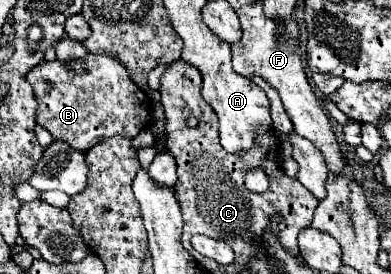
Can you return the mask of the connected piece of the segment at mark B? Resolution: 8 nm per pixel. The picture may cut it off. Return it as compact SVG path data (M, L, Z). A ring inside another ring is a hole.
M87 54L87 58L81 58L79 62L59 62L59 60L41 62L39 66L31 68L31 72L27 74L27 82L33 87L33 94L37 98L35 122L45 130L49 130L49 134L55 140L63 140L79 152L87 152L91 150L91 146L95 146L95 142L101 142L115 134L125 138L135 138L151 122L149 94L139 90L131 82L127 68L123 68L123 64L117 58Z

